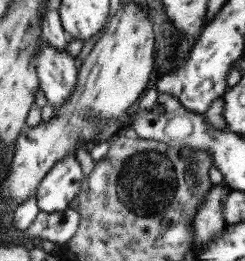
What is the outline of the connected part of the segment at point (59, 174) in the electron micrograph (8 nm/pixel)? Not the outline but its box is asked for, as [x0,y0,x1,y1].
[36,156,83,213]

